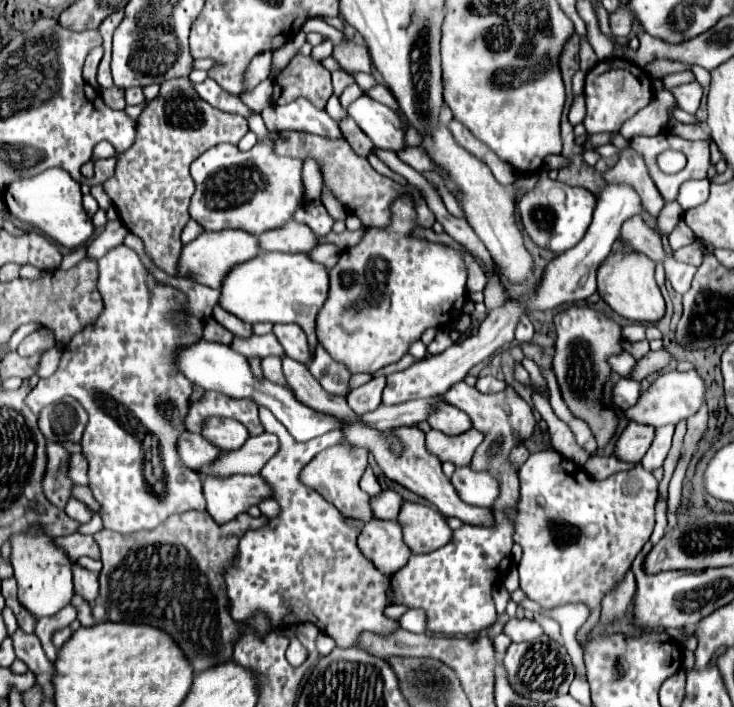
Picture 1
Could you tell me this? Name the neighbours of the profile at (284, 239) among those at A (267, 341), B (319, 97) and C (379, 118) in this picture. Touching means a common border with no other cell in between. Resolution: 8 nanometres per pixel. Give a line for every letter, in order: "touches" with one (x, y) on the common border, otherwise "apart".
A: apart
B: apart
C: apart

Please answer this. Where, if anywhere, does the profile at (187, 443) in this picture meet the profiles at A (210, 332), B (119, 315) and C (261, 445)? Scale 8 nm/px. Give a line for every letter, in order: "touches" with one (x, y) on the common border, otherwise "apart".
A: apart
B: touches (181, 459)
C: touches (213, 462)

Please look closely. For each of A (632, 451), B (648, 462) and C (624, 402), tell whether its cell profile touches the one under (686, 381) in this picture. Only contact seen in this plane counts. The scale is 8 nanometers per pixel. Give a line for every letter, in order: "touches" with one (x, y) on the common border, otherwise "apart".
A: touches (644, 423)
B: touches (666, 425)
C: touches (635, 404)

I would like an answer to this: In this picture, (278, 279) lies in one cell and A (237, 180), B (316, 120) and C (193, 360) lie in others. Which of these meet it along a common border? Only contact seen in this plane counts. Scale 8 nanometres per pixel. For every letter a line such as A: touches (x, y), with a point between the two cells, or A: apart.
A: apart
B: apart
C: apart

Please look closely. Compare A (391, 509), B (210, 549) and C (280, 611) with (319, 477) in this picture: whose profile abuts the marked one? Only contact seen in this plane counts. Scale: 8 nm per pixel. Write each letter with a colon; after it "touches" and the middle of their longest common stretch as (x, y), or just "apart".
A: touches (371, 508)
B: apart
C: touches (317, 491)

